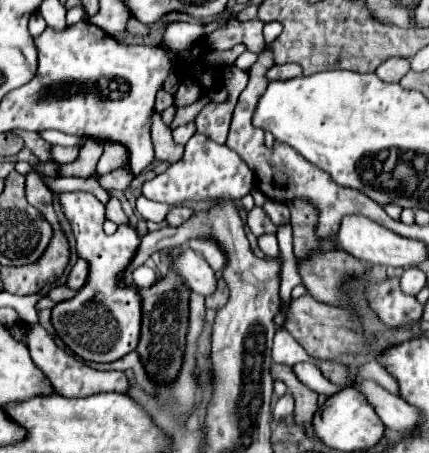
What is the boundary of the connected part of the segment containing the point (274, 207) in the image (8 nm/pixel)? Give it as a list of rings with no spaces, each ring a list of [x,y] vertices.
[[[266,202],[264,204],[264,212],[270,216],[270,220],[280,228],[284,224],[290,222],[290,210],[286,204],[278,204],[278,202]]]

